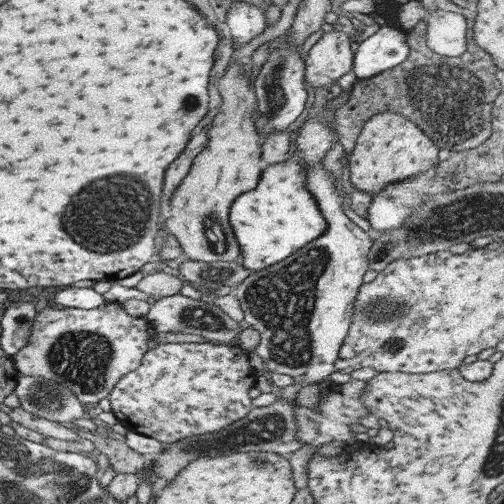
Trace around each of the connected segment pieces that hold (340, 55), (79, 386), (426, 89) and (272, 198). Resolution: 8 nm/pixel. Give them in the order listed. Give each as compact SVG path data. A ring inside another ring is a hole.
M338 28L323 35L312 45L307 56L302 60L304 64L304 81L311 88L336 88L335 82L341 75L352 70L352 58L354 53L349 49L349 32Z
M115 302L101 304L91 310L43 308L35 313L29 338L25 346L13 354L12 363L19 376L41 377L55 382L72 393L72 401L95 404L101 398L107 398L114 384L140 365L145 351L152 345L153 333L145 317L131 317Z
M423 21L414 24L413 28L406 32L405 44L410 48L406 59L407 62L413 62L413 66L417 66L417 68L409 68L407 64L403 66L403 63L401 63L397 65L397 70L399 70L401 76L391 76L393 68L388 68L375 76L357 79L352 84L348 92L348 99L334 114L334 130L336 130L338 141L346 154L350 154L350 150L354 147L363 123L370 116L380 112L392 112L393 114L406 117L407 120L415 123L415 126L423 134L426 134L438 149L441 149L441 146L443 146L443 149L447 146L449 150L456 151L474 149L479 147L491 132L490 108L502 86L499 85L499 81L492 74L495 66L493 63L491 64L488 52L483 52L483 49L481 52L477 52L479 47L473 48L473 40L469 38L469 46L471 46L469 52L456 57L438 55L429 51L425 45L425 33L426 24ZM473 54L481 54L481 62L473 62Z
M291 154L286 161L263 166L255 188L233 199L228 221L239 245L243 269L264 270L324 233L325 219L304 185L307 173L297 156Z

